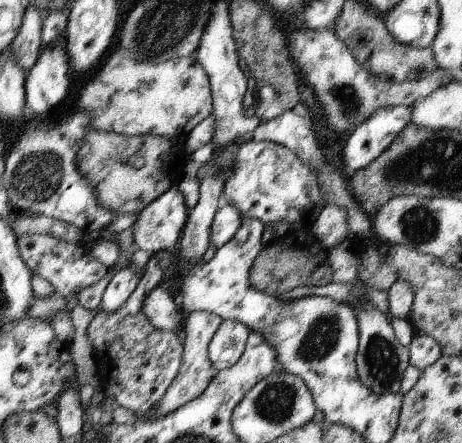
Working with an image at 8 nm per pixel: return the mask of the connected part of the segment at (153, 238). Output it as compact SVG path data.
M177 185L176 188L172 188L172 191L164 192L163 196L160 196L138 214L138 220L132 226L134 247L141 251L150 252L151 255L156 254L156 252L166 252L166 250L168 252L175 251L189 218L190 210L187 209L186 198L183 190Z

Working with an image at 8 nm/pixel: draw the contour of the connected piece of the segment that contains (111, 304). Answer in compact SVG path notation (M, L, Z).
M126 266L110 279L100 304L104 312L118 312L124 306L124 302L130 298L140 283L135 274L136 270Z

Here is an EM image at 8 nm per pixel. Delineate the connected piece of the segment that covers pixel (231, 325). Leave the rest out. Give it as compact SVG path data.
M226 319L211 342L210 354L214 370L219 373L239 363L251 337L251 329L242 322Z

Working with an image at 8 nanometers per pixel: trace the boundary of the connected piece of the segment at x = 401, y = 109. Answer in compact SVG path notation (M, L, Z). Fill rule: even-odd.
M412 105L380 108L346 141L343 154L349 174L366 168L383 154L410 123Z

